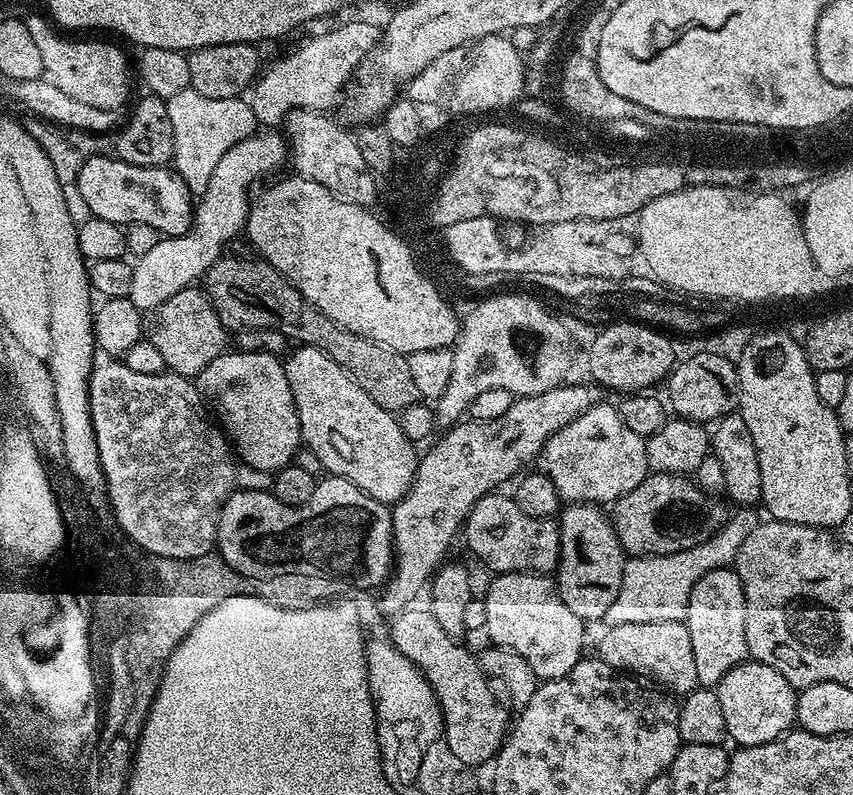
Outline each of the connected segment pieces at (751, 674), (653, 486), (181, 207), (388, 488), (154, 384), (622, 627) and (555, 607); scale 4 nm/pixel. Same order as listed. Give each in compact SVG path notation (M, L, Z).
M749 658L734 666L715 690L726 718L728 740L734 742L733 745L742 748L762 746L766 742L774 742L796 724L797 689L792 688L790 682L774 670L774 666Z
M652 472L630 494L611 505L610 519L629 557L665 556L706 542L724 525L726 511L698 487L695 479L674 472Z
M112 154L92 157L89 155L78 174L78 194L82 194L86 206L90 206L92 215L106 218L106 222L114 222L121 226L131 224L152 226L161 237L184 235L192 224L194 196L188 191L186 182L168 166L144 167L131 165L130 162L119 160Z
M293 348L283 365L297 407L303 447L317 456L325 473L354 482L378 502L397 504L414 482L417 445L402 432L397 417L374 402L333 358L320 349Z
M102 360L102 363L99 361L93 367L88 389L91 396L91 420L94 422L99 457L102 459L103 472L107 478L111 506L118 518L120 528L123 529L130 542L147 555L154 554L175 560L189 560L190 558L209 555L214 546L220 511L235 489L237 465L231 441L227 438L225 431L217 424L217 421L210 418L205 406L207 403L199 387L189 377L180 376L175 372L165 370L158 374L139 374L138 371L126 367L123 361Z
M679 620L630 622L611 625L607 630L609 632L600 640L598 656L611 668L623 670L637 678L647 678L672 694L687 694L697 688L698 674L694 667L694 650L690 647L690 630L687 624Z
M501 572L493 575L491 579L492 585L489 586L488 593L483 593L482 596L486 602L484 632L489 636L487 639L499 648L509 648L522 654L530 670L534 670L537 681L553 680L570 674L570 670L574 670L576 663L585 655L586 624L562 602L555 579L551 575L538 572Z

